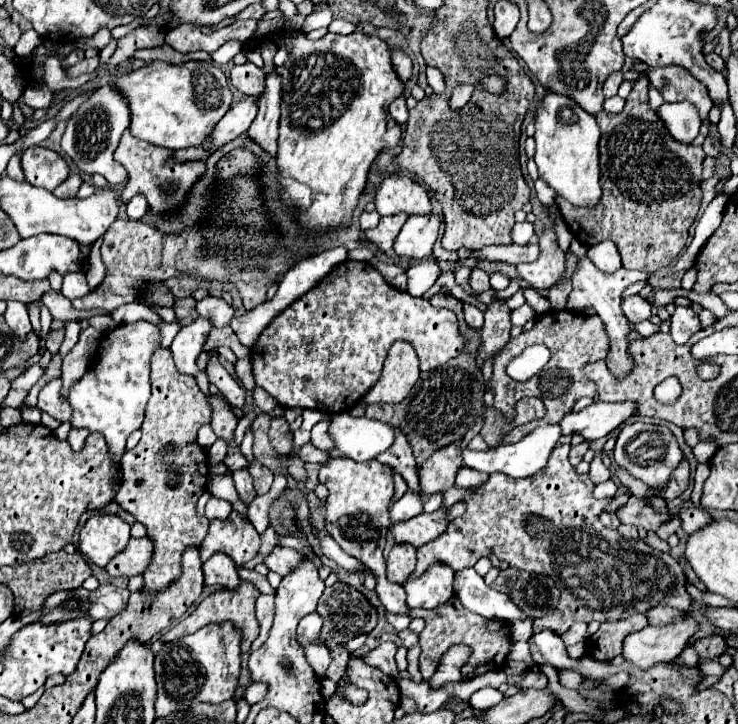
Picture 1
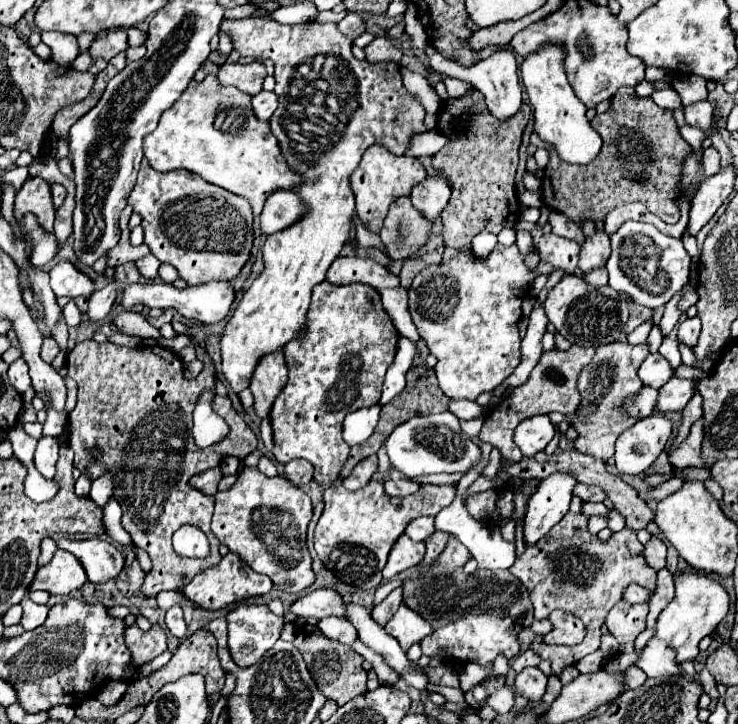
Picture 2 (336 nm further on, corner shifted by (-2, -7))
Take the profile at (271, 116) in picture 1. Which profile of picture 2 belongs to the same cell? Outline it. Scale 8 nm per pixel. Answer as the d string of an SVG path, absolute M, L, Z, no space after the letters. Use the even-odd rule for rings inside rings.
M276 189L264 203L264 209L260 213L260 231L262 235L270 235L276 231L286 229L286 225L292 225L298 221L298 217L306 211L302 201L294 191L288 189Z

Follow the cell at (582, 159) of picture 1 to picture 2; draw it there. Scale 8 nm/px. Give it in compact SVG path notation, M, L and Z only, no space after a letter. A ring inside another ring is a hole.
M558 45L542 47L538 53L524 59L522 81L530 95L530 105L534 109L534 131L546 143L550 143L558 157L566 163L590 163L602 149L602 137L590 125L586 117L586 105L574 95L566 73L564 73L564 51Z

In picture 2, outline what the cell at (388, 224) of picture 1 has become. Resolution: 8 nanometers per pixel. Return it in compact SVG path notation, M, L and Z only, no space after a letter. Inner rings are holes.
M402 197L390 207L380 239L392 259L406 259L426 243L430 227L432 223L412 207L410 197Z

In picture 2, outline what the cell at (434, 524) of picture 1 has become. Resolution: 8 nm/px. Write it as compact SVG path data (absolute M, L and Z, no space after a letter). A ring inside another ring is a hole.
M400 535L398 541L394 543L390 555L388 555L388 563L384 567L384 579L392 579L394 575L418 565L424 557L426 545L424 541L412 541L406 535Z

